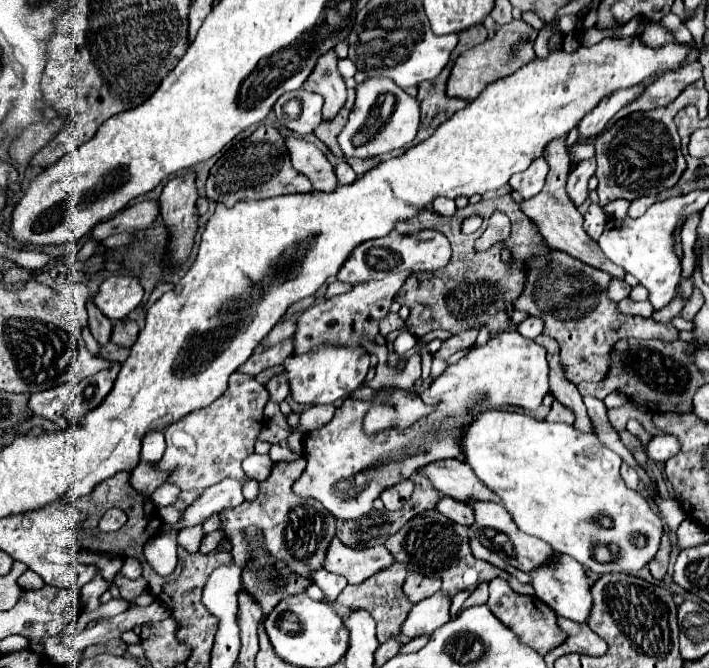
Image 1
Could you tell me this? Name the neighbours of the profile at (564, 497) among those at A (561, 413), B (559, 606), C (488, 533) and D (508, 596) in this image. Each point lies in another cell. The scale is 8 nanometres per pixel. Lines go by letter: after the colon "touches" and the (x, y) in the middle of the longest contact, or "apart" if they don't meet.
A: touches (559, 422)
B: touches (574, 560)
C: touches (526, 532)
D: apart

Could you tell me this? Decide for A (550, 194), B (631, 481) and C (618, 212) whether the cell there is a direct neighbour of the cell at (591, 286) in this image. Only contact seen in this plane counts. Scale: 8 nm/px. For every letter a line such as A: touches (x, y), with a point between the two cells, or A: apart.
A: touches (581, 260)
B: apart
C: apart

